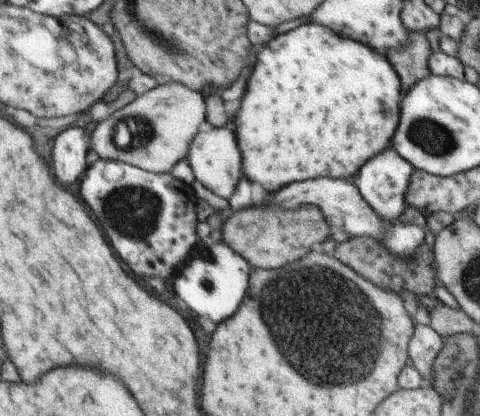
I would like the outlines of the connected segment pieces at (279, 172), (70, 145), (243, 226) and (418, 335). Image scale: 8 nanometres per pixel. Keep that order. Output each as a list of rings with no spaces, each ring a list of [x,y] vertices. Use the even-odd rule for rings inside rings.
[[[314,23],[300,25],[286,34],[274,37],[267,45],[257,51],[256,63],[248,75],[245,96],[242,98],[239,111],[233,117],[235,131],[233,133],[243,160],[243,174],[250,182],[258,182],[262,188],[266,188],[270,192],[276,192],[282,186],[286,186],[290,182],[296,182],[296,180],[312,180],[312,178],[320,178],[320,176],[350,178],[350,176],[358,174],[358,170],[362,168],[364,162],[368,162],[372,156],[386,150],[392,134],[396,132],[398,114],[400,114],[400,100],[402,100],[400,85],[399,76],[384,53],[374,52],[361,42],[336,34],[331,28],[324,25]]]
[[[70,128],[56,136],[52,146],[52,174],[64,186],[76,184],[86,172],[86,152],[82,130]]]
[[[254,205],[247,210],[234,211],[222,224],[223,242],[242,256],[252,269],[278,269],[300,261],[314,244],[332,237],[332,228],[317,206],[302,205],[296,210],[286,210],[275,205]]]
[[[415,322],[414,326],[409,340],[409,356],[421,374],[424,385],[433,388],[435,373],[431,364],[443,347],[443,338],[430,325]]]

